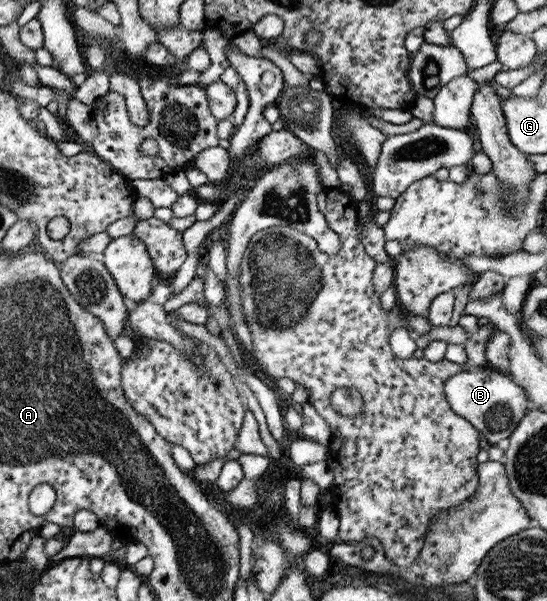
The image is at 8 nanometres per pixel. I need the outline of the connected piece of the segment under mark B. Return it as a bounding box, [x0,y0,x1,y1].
[443,367,530,445]

